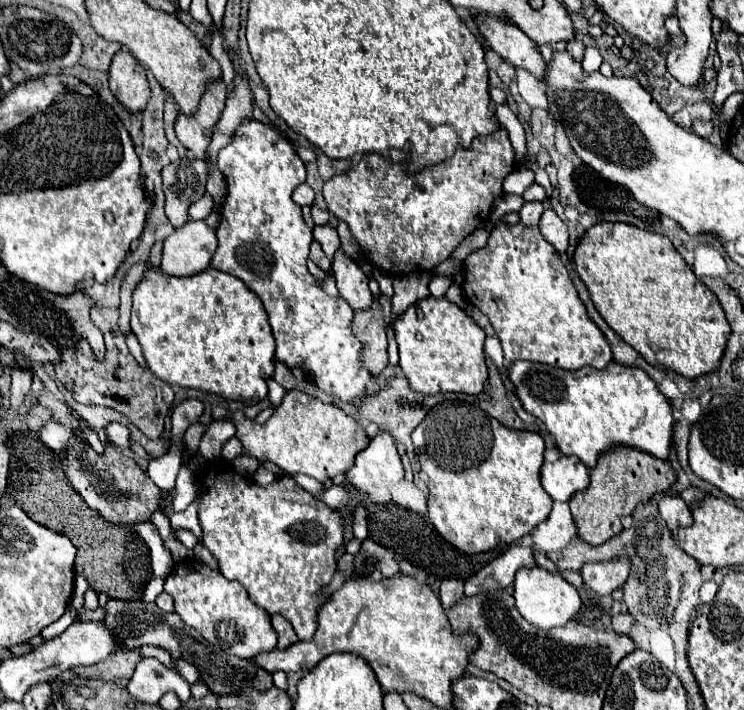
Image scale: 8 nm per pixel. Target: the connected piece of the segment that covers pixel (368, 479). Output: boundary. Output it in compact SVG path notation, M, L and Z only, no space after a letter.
M386 429L370 437L368 447L358 451L356 463L346 477L350 485L368 493L378 503L392 499L392 487L404 477L404 469L394 439Z

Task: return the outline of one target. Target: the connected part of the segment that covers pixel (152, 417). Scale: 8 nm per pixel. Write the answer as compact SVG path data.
M92 307L92 321L96 323L96 327L100 327L100 331L104 333L106 339L106 359L98 361L92 355L92 349L88 347L88 343L80 341L76 345L76 349L60 349L62 351L62 363L54 365L56 367L56 379L62 381L74 395L76 401L80 403L96 403L96 405L104 405L104 407L112 407L124 415L128 415L128 419L132 419L132 423L138 425L138 429L152 441L158 441L162 431L164 431L164 419L168 415L168 409L174 401L174 391L168 383L164 383L162 379L158 379L152 371L146 371L142 367L138 367L138 363L134 361L134 357L130 355L128 347L126 347L126 339L118 329L118 311L116 309L106 309L106 307Z

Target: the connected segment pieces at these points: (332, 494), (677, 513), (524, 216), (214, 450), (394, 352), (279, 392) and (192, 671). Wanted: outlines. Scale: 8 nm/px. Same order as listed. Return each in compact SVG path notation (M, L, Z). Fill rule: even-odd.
M332 485L324 491L324 495L318 495L320 501L324 501L328 507L348 507L350 505L350 493L344 485Z
M664 495L658 501L658 509L672 533L676 533L680 527L692 525L692 513L690 513L688 505L684 503L684 499L678 495Z
M526 203L520 209L520 221L524 221L526 225L538 225L542 211L544 211L542 203Z
M212 421L200 441L200 453L204 453L206 459L220 457L220 451L228 439L234 437L234 425L230 421Z
M388 327L388 367L396 367L398 363L398 347L392 339L392 327Z
M268 379L268 389L270 389L270 393L268 393L268 399L270 399L270 403L272 405L280 405L280 401L282 401L282 397L284 397L284 389L274 381L274 379Z
M176 659L174 663L176 663L178 675L182 675L188 683L194 683L194 681L200 679L200 675L198 675L198 671L196 671L196 667L194 667L192 663L188 663L188 661L184 661L184 659Z

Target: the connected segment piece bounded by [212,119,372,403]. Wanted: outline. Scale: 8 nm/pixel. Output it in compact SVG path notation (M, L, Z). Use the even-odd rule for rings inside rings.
M252 119L248 123L242 123L240 131L236 131L234 135L234 141L218 153L216 165L226 175L228 197L222 203L220 225L216 229L218 251L212 259L212 267L242 279L246 287L252 289L264 303L272 335L276 339L278 361L282 361L288 369L298 367L306 375L312 375L316 387L332 395L334 399L354 403L356 399L364 397L366 387L372 381L372 373L364 367L362 361L364 345L352 333L354 309L344 299L340 299L342 295L326 295L320 281L314 279L306 267L314 237L312 229L302 219L300 207L292 201L292 191L306 181L306 167L294 151L292 143L272 125Z

